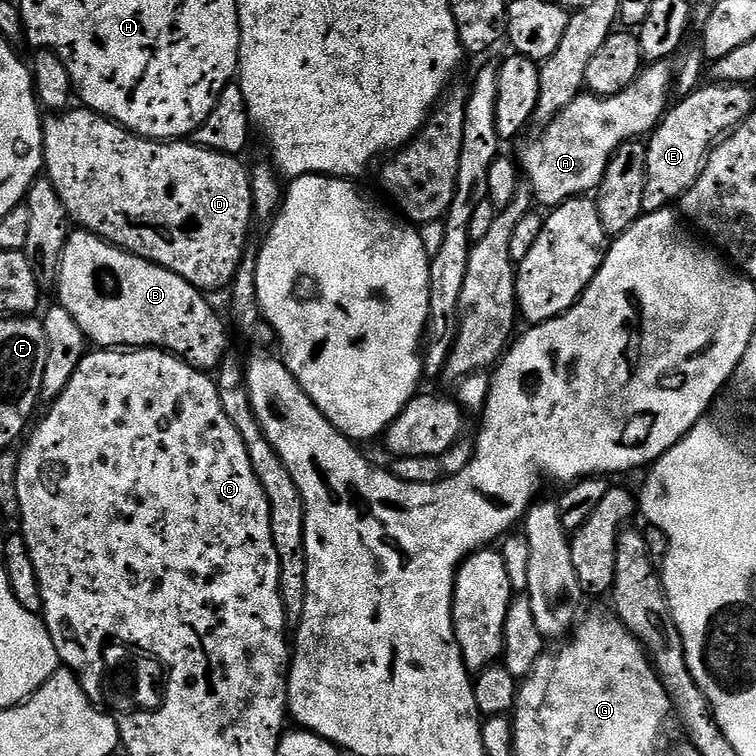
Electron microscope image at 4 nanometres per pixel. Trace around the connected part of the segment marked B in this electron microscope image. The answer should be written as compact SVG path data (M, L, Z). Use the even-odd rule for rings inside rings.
M76 230L69 235L66 250L62 250L59 292L59 307L70 310L74 322L82 326L84 335L97 349L158 348L179 356L187 364L201 370L219 369L229 355L228 332L219 314L208 305L209 297L201 289L162 266L152 264L132 252L125 252L107 240L101 240L93 232Z

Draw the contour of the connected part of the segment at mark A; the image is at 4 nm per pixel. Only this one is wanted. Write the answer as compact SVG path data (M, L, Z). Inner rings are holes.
M652 62L637 76L636 81L626 90L616 96L594 96L582 94L566 106L549 124L539 129L540 136L536 136L518 155L518 167L526 181L527 187L532 189L532 199L537 205L545 204L545 209L557 208L567 200L587 197L595 193L600 187L602 178L606 174L606 166L612 161L612 156L622 146L631 140L647 137L664 118L670 107L668 95L674 92L674 72L664 62Z

